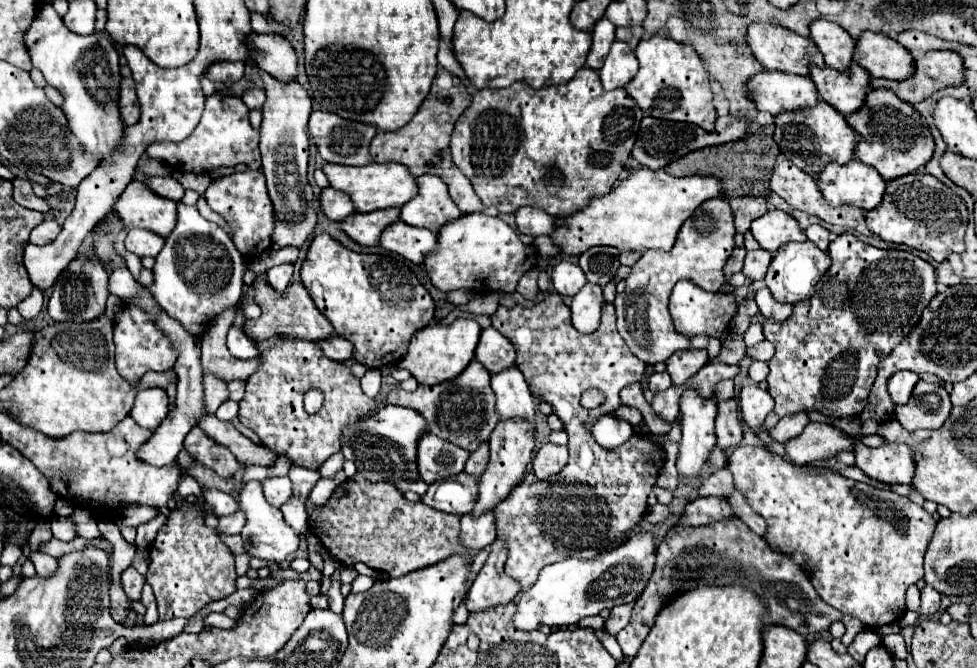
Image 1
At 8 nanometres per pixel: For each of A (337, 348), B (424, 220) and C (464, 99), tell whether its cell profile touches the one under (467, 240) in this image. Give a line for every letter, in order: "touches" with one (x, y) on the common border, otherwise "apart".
A: apart
B: touches (449, 222)
C: touches (472, 213)

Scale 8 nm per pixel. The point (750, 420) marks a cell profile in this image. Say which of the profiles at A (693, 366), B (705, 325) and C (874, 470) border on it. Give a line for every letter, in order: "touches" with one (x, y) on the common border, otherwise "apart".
A: apart
B: apart
C: apart

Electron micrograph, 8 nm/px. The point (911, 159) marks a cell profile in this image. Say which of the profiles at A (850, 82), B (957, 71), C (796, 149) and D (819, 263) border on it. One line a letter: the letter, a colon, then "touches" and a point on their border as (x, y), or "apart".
A: touches (861, 106)
B: touches (893, 93)
C: touches (856, 132)
D: apart

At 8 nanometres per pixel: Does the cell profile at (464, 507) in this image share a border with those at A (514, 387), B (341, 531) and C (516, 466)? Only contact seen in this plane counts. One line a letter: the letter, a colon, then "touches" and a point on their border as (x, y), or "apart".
A: apart
B: touches (439, 510)
C: touches (477, 494)

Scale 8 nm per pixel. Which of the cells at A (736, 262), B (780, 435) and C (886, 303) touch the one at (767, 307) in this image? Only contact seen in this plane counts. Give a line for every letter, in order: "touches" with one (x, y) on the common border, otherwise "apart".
A: apart
B: apart
C: touches (786, 319)

